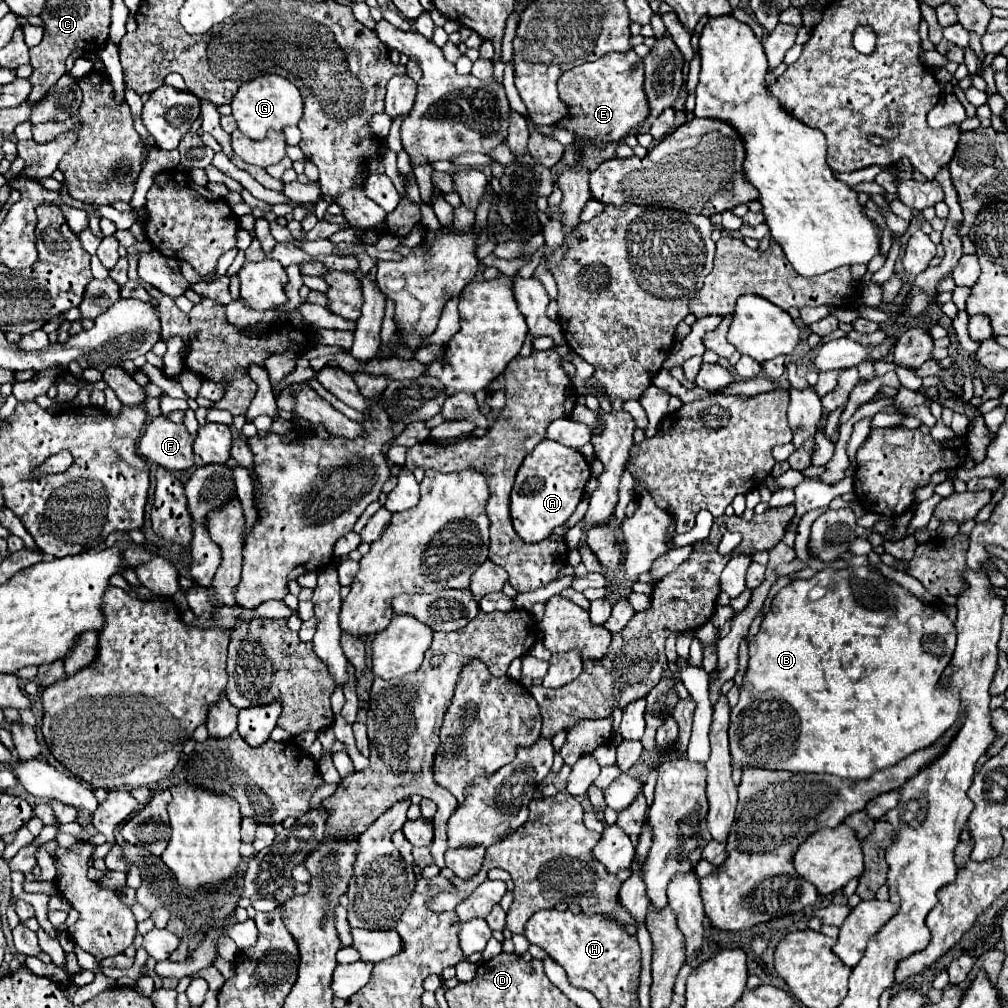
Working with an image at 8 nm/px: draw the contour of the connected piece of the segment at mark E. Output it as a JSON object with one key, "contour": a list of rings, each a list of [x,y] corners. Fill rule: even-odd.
{"contour":[[[635,51],[607,53],[593,63],[573,67],[559,77],[557,85],[559,97],[569,105],[569,113],[573,117],[565,129],[575,133],[575,141],[617,141],[621,135],[627,135],[629,129],[637,127],[639,121],[645,119],[645,113],[649,113],[643,93],[643,59],[637,57]]]}

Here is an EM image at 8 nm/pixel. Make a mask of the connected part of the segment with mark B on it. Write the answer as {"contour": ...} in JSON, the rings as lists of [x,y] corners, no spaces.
{"contour":[[[849,567],[849,569],[827,569],[811,579],[797,579],[783,587],[773,599],[771,611],[763,617],[759,633],[749,643],[749,665],[741,683],[739,703],[731,709],[729,723],[729,749],[733,769],[773,769],[791,773],[829,773],[845,779],[869,779],[879,771],[885,771],[897,761],[913,755],[919,749],[933,745],[959,715],[957,697],[937,689],[937,681],[943,669],[949,665],[955,651],[955,625],[937,607],[921,603],[901,585],[881,577],[871,567]]]}

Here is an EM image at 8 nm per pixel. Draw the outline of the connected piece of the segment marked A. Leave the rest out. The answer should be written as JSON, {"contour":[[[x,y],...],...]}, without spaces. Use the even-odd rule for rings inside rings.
{"contour":[[[543,439],[537,449],[525,457],[511,491],[511,517],[519,537],[527,543],[547,539],[555,527],[563,525],[575,513],[589,479],[591,465],[577,449]]]}

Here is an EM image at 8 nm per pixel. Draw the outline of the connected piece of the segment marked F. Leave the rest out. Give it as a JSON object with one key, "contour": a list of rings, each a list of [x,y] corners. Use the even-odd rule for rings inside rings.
{"contour":[[[159,415],[145,425],[145,431],[139,439],[139,453],[151,463],[173,469],[193,467],[193,439],[187,433],[185,425],[175,425],[169,417]]]}

